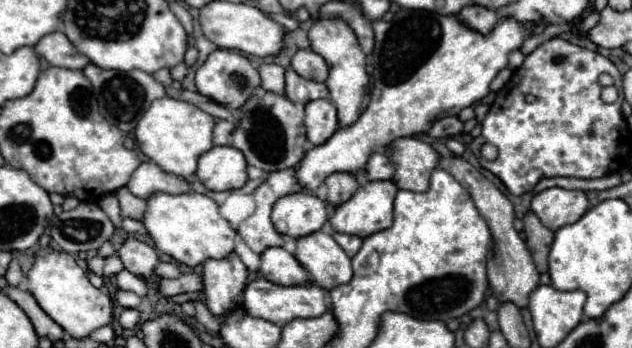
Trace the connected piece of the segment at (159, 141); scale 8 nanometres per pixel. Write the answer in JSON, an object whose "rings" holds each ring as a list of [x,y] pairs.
{"rings":[[[164,96],[150,104],[150,108],[142,114],[134,128],[134,140],[142,154],[146,154],[150,160],[154,160],[162,170],[168,170],[170,174],[176,174],[180,178],[188,178],[196,172],[196,158],[200,154],[208,152],[212,144],[212,128],[214,118],[200,108]]]}

